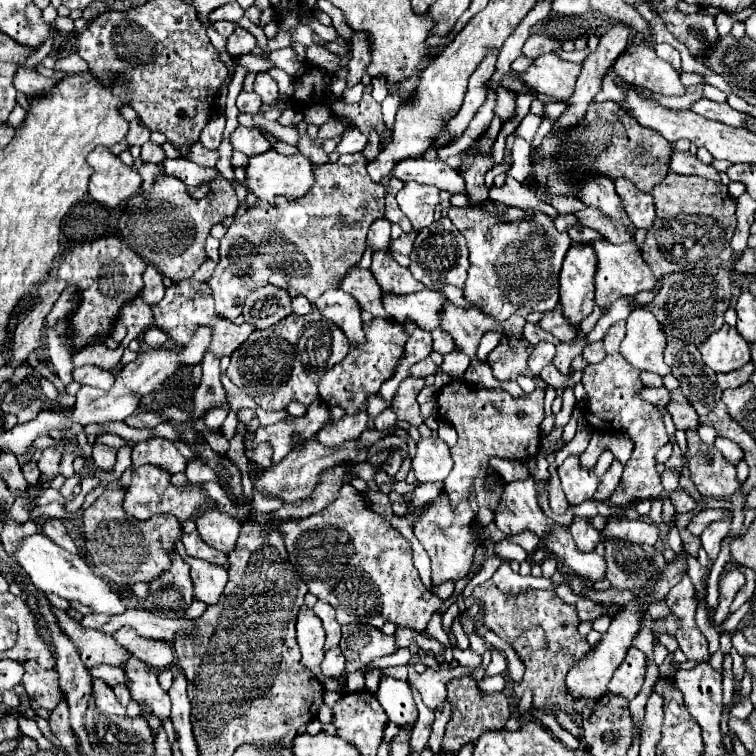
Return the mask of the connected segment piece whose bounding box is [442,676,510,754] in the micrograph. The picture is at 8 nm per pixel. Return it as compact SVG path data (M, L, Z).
M464 676L464 678L454 678L446 684L448 688L448 700L454 704L450 722L446 726L444 742L442 742L442 754L444 752L458 752L464 744L476 742L482 732L486 730L502 730L504 722L510 718L510 706L508 700L502 692L490 694L490 696L480 696L478 680Z

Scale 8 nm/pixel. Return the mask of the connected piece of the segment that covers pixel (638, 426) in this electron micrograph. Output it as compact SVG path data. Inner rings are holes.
M624 320L616 322L604 336L606 358L600 364L592 364L590 368L584 368L584 388L588 392L588 414L586 414L588 424L602 432L612 432L612 430L626 432L634 440L632 458L624 464L624 474L620 484L622 488L618 488L612 494L612 504L626 508L634 500L644 500L644 498L652 500L662 496L664 488L660 482L660 474L656 470L656 452L664 444L668 444L668 434L664 430L660 410L636 396L636 392L642 388L640 370L632 368L620 356L618 346L622 338L624 338Z

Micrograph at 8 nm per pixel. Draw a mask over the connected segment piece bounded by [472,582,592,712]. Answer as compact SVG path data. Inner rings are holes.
M484 582L474 588L474 598L482 598L484 616L482 622L496 636L506 640L526 666L522 686L534 694L534 710L542 712L572 712L576 698L566 686L566 674L584 658L592 646L578 632L580 618L572 604L558 598L556 590L528 590L522 594L502 594L492 582Z

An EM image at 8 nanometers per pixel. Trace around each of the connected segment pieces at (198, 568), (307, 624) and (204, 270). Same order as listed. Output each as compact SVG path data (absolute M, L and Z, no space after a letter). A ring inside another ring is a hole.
M176 543L176 552L190 564L190 576L194 582L194 598L206 604L216 604L228 582L228 572L224 566L210 564L200 558L186 556L184 545Z
M302 606L296 620L296 638L302 650L302 662L314 672L314 676L322 676L320 662L324 658L324 628L320 618L312 612L312 608Z
M206 258L204 264L194 272L194 280L204 280L204 282L206 282L206 280L212 276L214 268L216 268L216 262L214 262L212 258Z

